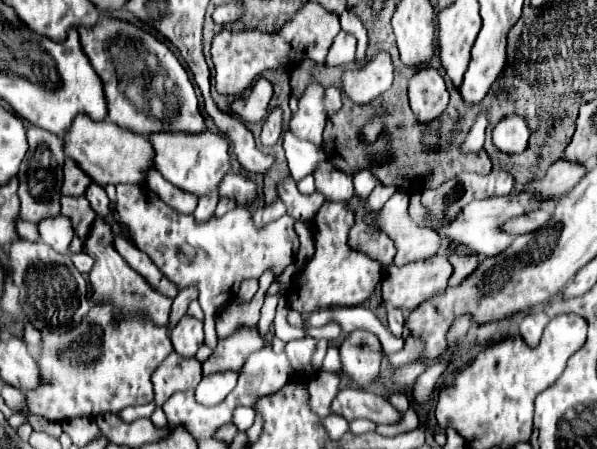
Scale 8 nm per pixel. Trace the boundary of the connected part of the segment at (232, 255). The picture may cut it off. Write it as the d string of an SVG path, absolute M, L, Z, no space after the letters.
M116 185L116 191L118 191L116 211L118 211L120 219L126 225L130 225L130 233L136 241L136 247L140 251L148 253L148 257L158 265L158 269L180 289L190 283L198 285L198 291L200 291L198 299L200 299L200 307L204 312L203 330L206 333L204 343L212 349L218 343L215 327L216 311L232 299L230 293L236 293L242 279L260 279L260 275L266 271L272 271L274 277L278 277L284 273L284 269L288 265L292 265L296 261L300 241L294 231L294 219L290 215L284 215L264 227L256 227L252 223L250 211L236 207L236 209L228 211L224 217L210 217L208 221L196 221L194 215L182 215L182 213L174 211L156 193L144 189L142 185Z

